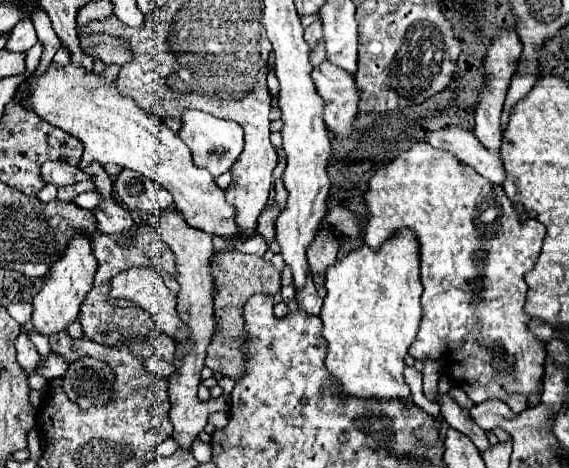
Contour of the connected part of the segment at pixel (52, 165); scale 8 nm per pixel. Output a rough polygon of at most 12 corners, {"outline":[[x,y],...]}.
{"outline":[[44,162],[42,180],[72,186],[90,176],[66,162]]}

